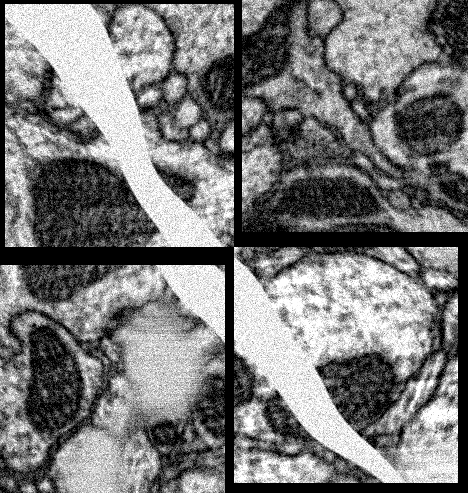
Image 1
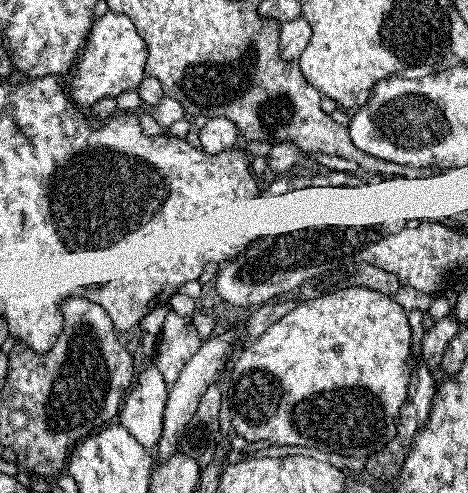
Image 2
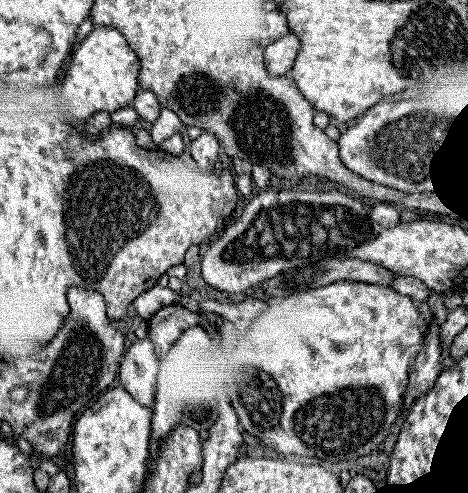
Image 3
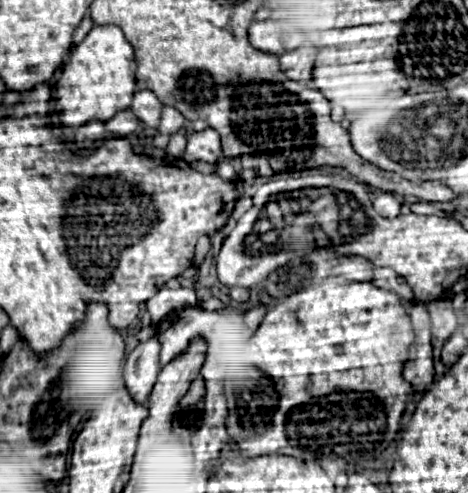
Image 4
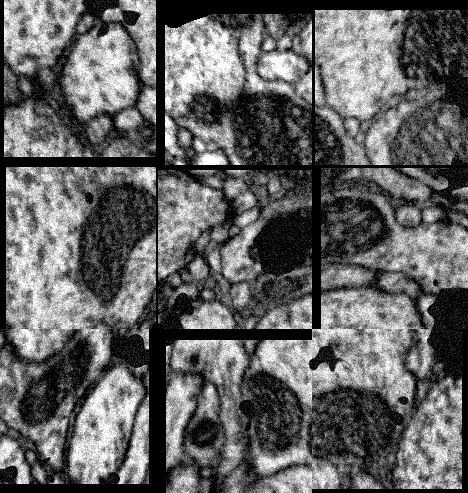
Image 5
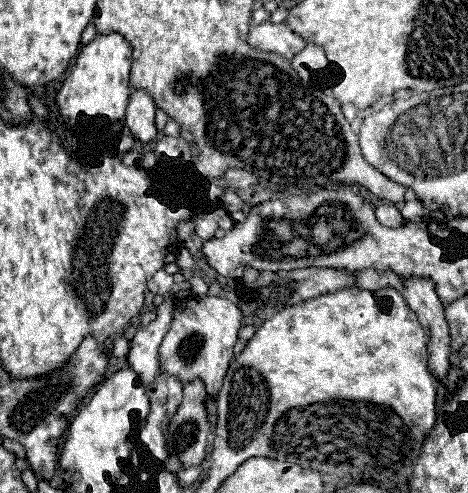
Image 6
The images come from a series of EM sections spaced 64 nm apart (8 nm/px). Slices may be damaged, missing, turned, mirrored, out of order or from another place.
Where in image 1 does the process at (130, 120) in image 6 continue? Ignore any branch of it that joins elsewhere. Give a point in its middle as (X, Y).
(175, 90)

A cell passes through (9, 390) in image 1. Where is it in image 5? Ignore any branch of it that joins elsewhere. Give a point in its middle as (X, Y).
(38, 399)

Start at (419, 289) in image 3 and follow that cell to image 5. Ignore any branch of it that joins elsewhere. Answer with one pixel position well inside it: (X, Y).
(395, 283)

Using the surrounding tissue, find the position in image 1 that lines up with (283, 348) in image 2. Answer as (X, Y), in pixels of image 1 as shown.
(286, 313)

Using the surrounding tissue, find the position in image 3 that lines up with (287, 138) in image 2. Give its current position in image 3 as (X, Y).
(273, 151)

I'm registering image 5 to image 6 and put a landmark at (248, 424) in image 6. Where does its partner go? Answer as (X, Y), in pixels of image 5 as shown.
(283, 433)

